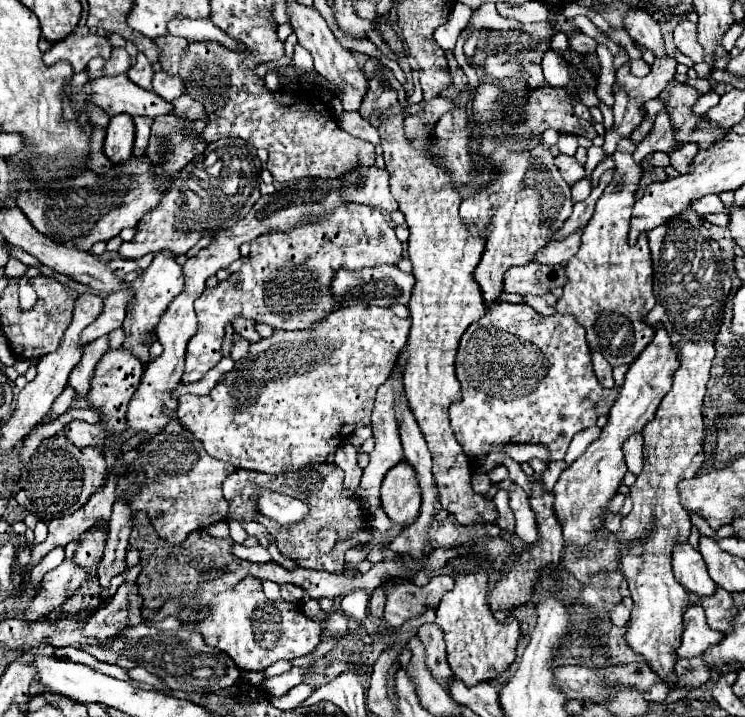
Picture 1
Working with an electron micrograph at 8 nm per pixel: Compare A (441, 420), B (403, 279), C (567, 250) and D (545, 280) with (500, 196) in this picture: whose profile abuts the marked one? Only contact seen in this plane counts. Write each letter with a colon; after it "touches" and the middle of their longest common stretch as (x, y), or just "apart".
A: touches (475, 269)
B: apart
C: touches (541, 249)
D: touches (510, 268)

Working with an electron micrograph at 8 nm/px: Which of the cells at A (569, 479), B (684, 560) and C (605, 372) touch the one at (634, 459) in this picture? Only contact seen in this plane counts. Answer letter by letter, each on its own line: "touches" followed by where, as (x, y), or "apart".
A: touches (622, 450)
B: apart
C: apart

